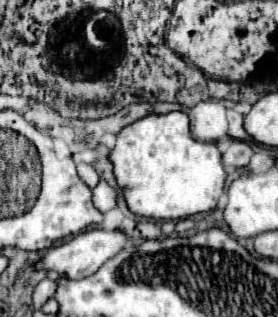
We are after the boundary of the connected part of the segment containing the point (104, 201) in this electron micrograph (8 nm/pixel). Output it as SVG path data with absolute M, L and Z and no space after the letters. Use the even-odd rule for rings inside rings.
M99 181L97 187L93 189L93 205L101 211L101 213L107 213L109 209L113 209L117 203L115 203L115 189L111 189L107 185L107 181Z

